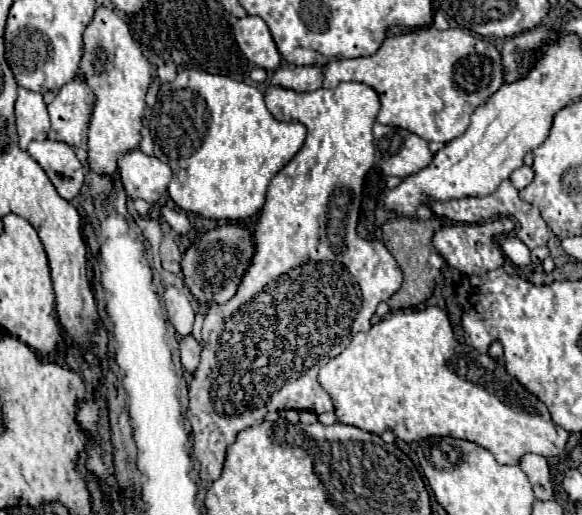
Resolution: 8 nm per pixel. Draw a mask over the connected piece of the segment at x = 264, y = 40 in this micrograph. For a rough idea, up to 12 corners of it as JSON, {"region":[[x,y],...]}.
{"region":[[240,18],[234,38],[242,54],[264,70],[282,62],[266,22]]}

